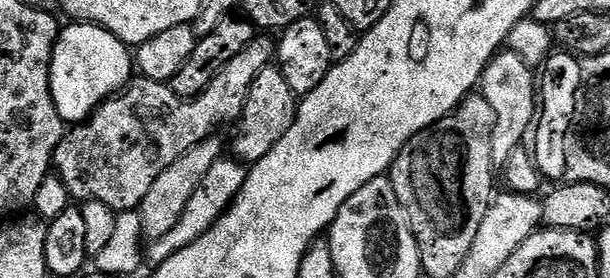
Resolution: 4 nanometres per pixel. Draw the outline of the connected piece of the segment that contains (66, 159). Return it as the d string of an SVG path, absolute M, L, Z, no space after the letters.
M258 34L252 42L242 44L239 52L219 72L215 71L211 75L198 97L195 95L193 98L183 99L169 83L134 78L121 92L99 104L89 120L71 127L63 136L60 146L56 146L52 165L71 197L78 202L99 200L119 214L141 209L144 194L148 194L152 182L156 182L156 178L160 178L160 174L164 174L164 170L168 170L168 166L172 166L176 158L188 154L188 150L215 135L221 124L226 124L229 120L230 123L237 121L242 115L248 90L252 90L252 82L256 82L260 70L271 67L276 60L275 41L270 41L266 36L269 35Z

